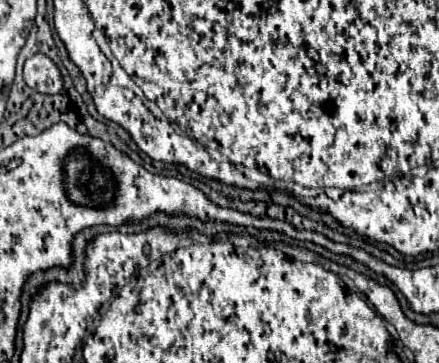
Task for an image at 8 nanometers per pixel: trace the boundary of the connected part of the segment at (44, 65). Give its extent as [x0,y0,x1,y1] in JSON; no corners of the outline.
[23,54,63,94]

